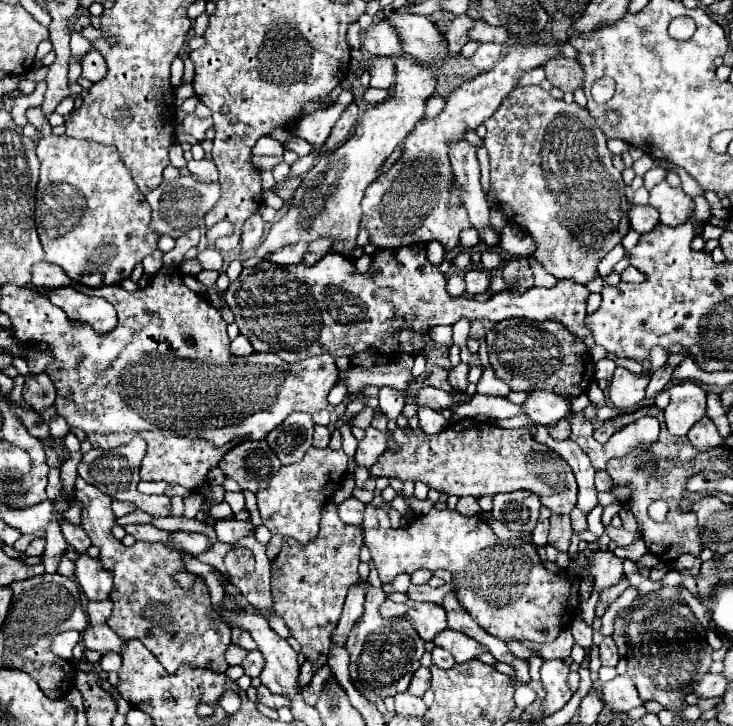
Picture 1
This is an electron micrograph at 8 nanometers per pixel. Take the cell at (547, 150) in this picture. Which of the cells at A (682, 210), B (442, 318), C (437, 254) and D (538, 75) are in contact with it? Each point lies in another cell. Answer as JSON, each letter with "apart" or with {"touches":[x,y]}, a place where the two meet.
{"A":"apart","B":{"touches":[572,280]},"C":"apart","D":{"touches":[529,84]}}

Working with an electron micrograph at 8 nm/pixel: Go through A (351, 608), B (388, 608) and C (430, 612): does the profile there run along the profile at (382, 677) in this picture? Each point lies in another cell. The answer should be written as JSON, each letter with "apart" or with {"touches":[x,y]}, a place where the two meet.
{"A":{"touches":[360,616]},"B":{"touches":[383,615]},"C":{"touches":[414,628]}}

